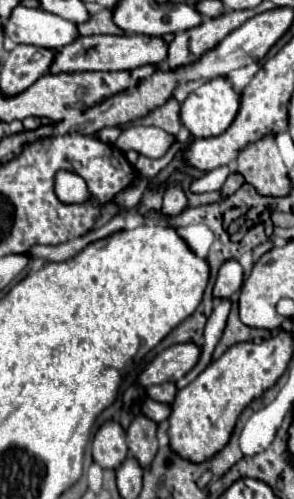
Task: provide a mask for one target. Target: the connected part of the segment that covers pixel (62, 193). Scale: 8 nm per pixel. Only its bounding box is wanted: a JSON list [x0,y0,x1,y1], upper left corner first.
[55,170,91,204]

